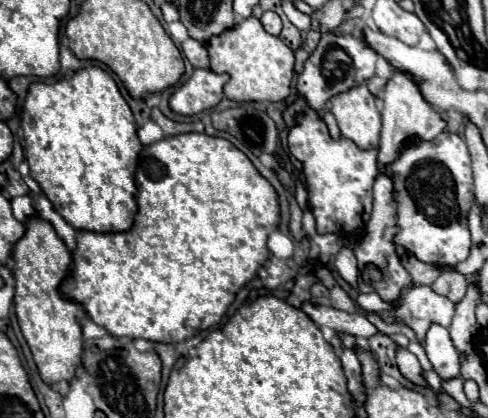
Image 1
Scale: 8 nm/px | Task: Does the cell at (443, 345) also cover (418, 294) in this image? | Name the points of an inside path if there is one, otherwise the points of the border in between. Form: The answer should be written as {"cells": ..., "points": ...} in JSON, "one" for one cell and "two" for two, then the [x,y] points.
{"cells":"two","points":[[422,341],[424,340],[427,330],[431,327],[431,324],[440,324],[441,326],[446,326],[449,328]]}

